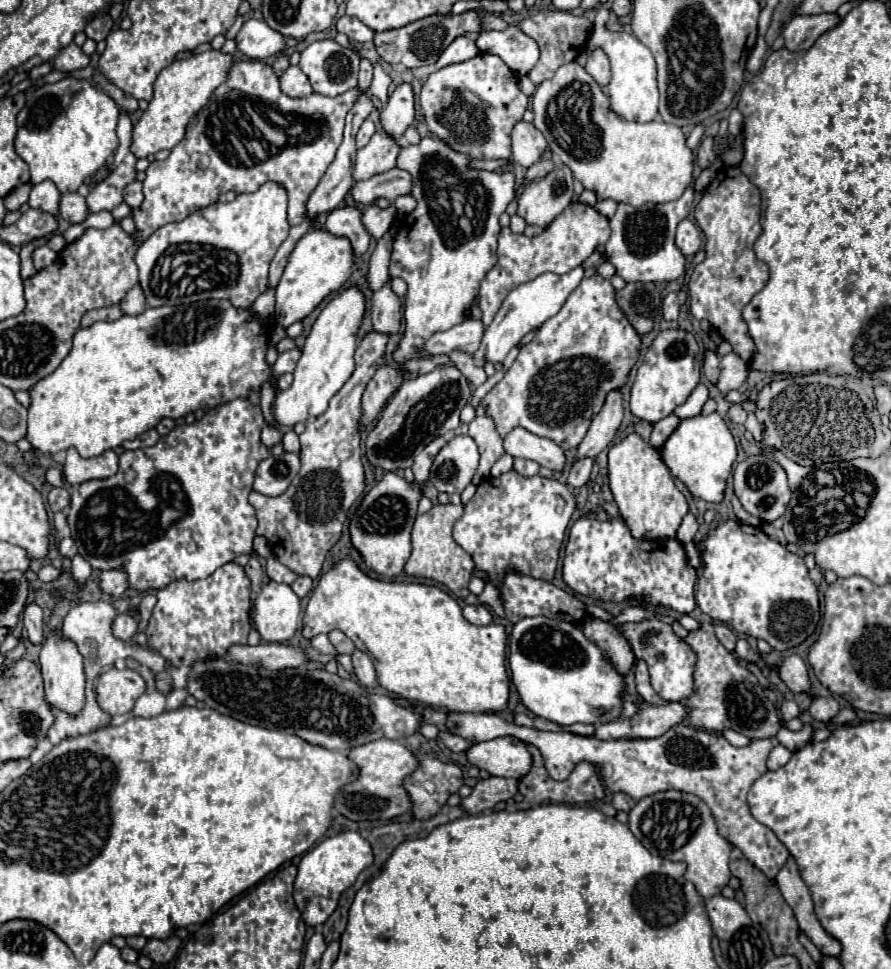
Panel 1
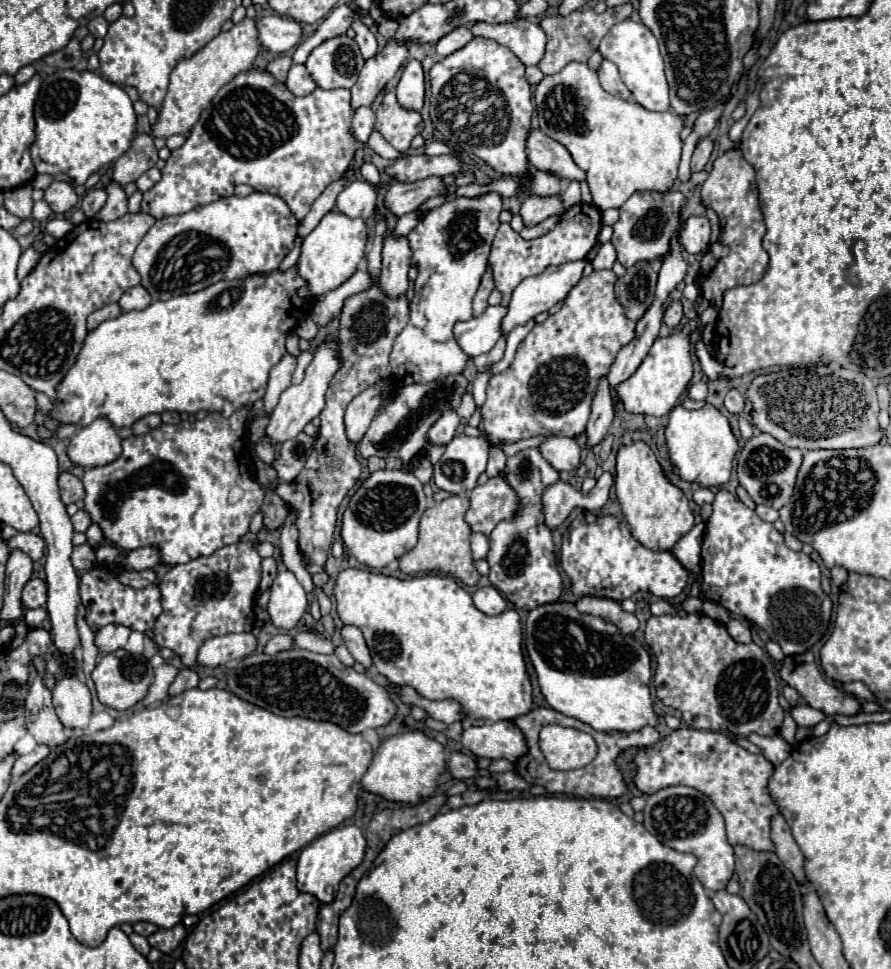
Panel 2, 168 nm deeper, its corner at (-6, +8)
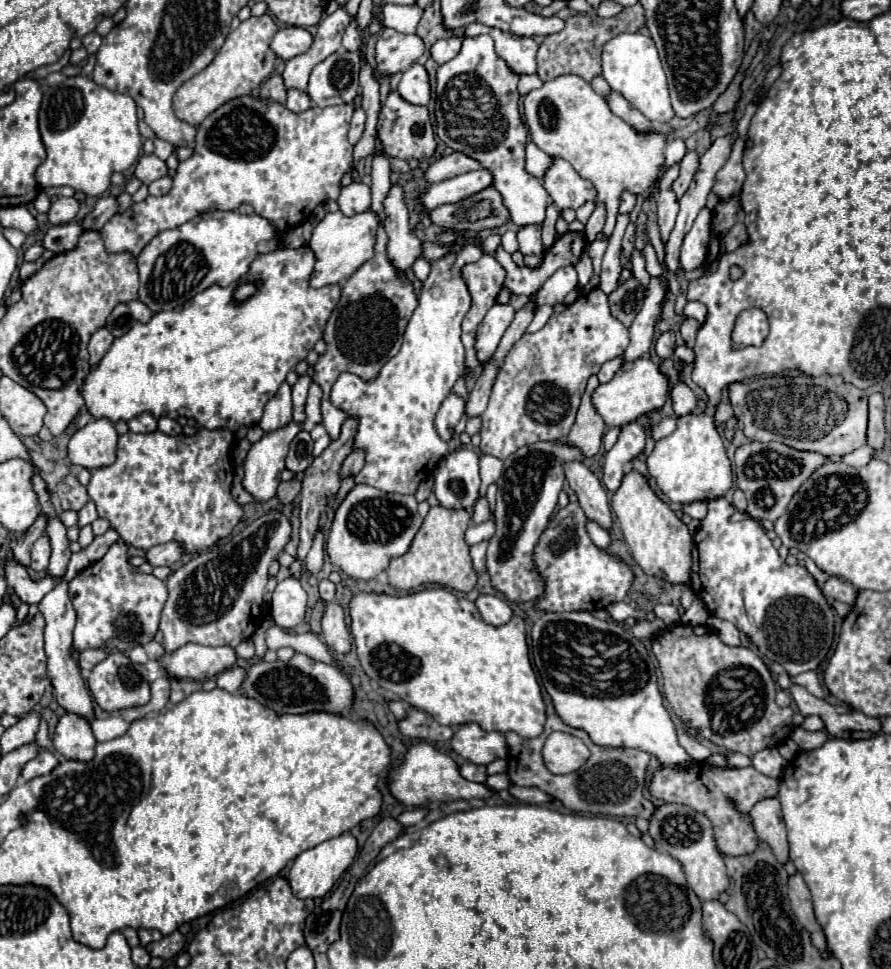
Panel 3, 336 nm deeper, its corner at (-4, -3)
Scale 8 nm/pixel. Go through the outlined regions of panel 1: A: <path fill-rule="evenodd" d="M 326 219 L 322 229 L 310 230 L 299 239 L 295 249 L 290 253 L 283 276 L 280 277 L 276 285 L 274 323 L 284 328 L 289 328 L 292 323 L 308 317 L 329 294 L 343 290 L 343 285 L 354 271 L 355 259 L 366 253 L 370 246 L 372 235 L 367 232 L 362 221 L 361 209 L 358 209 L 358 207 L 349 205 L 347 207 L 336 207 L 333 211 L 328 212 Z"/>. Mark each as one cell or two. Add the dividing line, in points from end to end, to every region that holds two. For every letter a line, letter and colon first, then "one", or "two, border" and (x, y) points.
A: two, border (323, 228), (334, 235), (346, 236), (352, 246), (355, 258)

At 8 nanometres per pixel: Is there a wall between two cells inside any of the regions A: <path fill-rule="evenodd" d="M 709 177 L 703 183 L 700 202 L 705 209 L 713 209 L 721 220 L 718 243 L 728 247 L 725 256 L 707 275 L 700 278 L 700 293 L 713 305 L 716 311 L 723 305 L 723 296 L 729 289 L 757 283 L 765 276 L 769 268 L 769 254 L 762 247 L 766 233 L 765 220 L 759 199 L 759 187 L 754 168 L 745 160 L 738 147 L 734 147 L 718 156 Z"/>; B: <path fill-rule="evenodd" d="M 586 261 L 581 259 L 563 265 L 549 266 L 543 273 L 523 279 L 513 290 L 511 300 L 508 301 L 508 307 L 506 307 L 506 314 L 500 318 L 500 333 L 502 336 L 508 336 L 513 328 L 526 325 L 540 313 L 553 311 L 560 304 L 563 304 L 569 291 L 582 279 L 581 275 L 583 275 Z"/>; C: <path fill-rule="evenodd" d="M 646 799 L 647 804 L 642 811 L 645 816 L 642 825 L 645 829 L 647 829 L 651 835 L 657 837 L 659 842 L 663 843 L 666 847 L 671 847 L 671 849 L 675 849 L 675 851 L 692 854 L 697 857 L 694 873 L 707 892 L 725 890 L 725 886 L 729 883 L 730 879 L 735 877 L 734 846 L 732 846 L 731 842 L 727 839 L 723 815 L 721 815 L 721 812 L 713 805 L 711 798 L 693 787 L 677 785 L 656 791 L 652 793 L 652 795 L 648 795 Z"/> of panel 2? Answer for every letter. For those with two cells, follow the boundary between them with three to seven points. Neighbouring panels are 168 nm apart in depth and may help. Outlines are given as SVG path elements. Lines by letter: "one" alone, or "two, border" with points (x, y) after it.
A: one
B: one
C: one

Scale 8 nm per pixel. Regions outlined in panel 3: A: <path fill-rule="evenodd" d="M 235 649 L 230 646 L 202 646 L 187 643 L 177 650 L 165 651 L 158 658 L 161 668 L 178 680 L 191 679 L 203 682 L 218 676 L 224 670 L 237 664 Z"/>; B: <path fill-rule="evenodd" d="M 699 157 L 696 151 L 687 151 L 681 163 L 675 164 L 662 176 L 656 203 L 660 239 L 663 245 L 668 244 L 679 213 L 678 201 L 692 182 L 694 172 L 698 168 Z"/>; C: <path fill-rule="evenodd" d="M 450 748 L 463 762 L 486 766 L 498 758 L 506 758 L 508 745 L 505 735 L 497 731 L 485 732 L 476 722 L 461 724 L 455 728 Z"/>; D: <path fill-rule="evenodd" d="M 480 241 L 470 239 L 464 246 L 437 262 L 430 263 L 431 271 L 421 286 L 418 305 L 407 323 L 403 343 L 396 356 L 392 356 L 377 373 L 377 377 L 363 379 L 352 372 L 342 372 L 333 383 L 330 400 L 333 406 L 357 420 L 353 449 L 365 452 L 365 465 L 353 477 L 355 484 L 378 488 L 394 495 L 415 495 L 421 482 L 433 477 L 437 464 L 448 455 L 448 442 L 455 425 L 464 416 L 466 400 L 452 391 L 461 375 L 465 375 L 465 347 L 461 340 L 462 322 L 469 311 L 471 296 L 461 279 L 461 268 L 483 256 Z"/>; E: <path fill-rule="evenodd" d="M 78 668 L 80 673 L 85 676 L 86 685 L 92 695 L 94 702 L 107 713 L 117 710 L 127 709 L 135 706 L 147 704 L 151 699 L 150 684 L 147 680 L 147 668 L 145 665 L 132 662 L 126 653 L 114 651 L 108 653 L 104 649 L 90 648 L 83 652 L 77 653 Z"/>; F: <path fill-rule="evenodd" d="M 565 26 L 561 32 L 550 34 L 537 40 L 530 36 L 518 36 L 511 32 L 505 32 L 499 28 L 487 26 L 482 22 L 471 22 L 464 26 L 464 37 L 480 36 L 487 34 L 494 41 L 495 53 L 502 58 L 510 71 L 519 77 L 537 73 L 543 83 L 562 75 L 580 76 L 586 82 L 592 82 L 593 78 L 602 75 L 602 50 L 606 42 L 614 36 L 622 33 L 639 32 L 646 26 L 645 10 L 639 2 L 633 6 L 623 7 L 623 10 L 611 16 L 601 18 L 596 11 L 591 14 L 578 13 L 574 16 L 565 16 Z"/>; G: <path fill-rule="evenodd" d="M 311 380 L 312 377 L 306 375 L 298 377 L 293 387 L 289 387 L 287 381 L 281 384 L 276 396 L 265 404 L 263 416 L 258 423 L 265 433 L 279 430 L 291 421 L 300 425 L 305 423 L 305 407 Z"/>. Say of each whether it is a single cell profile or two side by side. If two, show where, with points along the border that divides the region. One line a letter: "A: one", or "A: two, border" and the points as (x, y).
A: one
B: two, border (679, 163), (677, 176), (669, 186), (677, 201)
C: one
D: two, border (452, 391), (440, 404), (433, 421), (435, 430), (447, 442)
E: two, border (108, 653), (96, 665), (86, 677)
F: two, border (539, 40), (535, 55), (536, 72)
G: two, border (292, 387), (291, 404), (292, 420)

